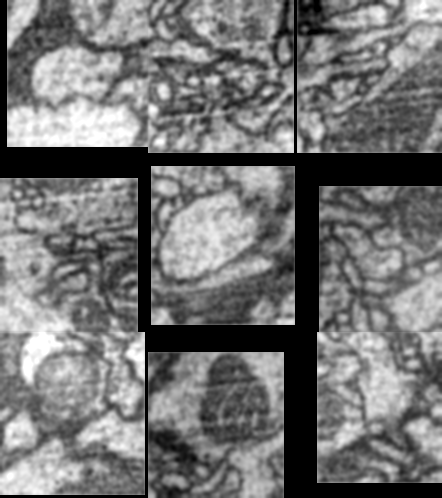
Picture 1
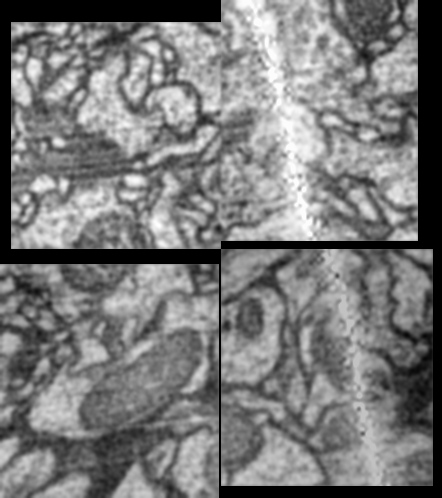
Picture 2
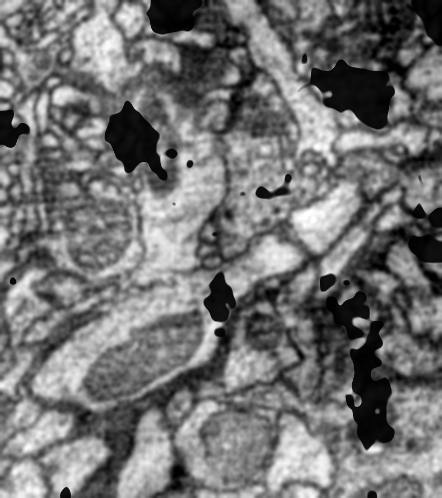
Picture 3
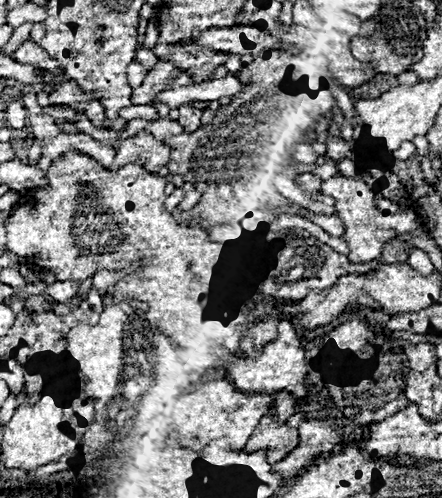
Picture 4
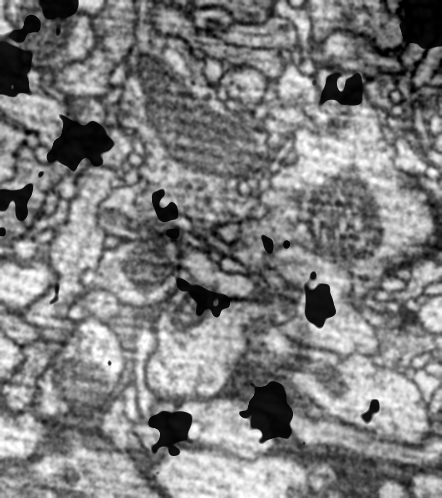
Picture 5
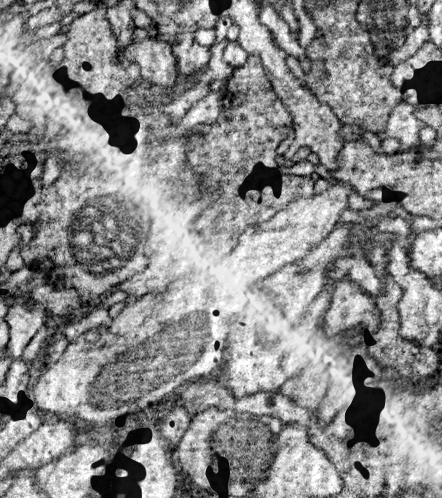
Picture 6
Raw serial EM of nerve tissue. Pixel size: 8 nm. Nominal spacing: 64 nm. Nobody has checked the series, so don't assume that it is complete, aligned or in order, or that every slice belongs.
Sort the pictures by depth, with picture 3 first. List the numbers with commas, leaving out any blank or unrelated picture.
3, 6, 2, 5, 1, 4

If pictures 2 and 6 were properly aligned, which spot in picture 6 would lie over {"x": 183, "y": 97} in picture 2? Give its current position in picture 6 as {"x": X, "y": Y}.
{"x": 163, "y": 61}

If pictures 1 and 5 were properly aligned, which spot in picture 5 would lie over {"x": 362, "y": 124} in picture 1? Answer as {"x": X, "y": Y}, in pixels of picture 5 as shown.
{"x": 228, "y": 137}

